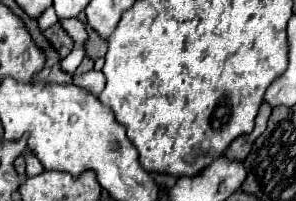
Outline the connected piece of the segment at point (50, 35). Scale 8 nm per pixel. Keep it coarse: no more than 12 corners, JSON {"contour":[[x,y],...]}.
{"contour":[[59,23],[45,29],[45,39],[61,59],[71,53],[73,41]]}

